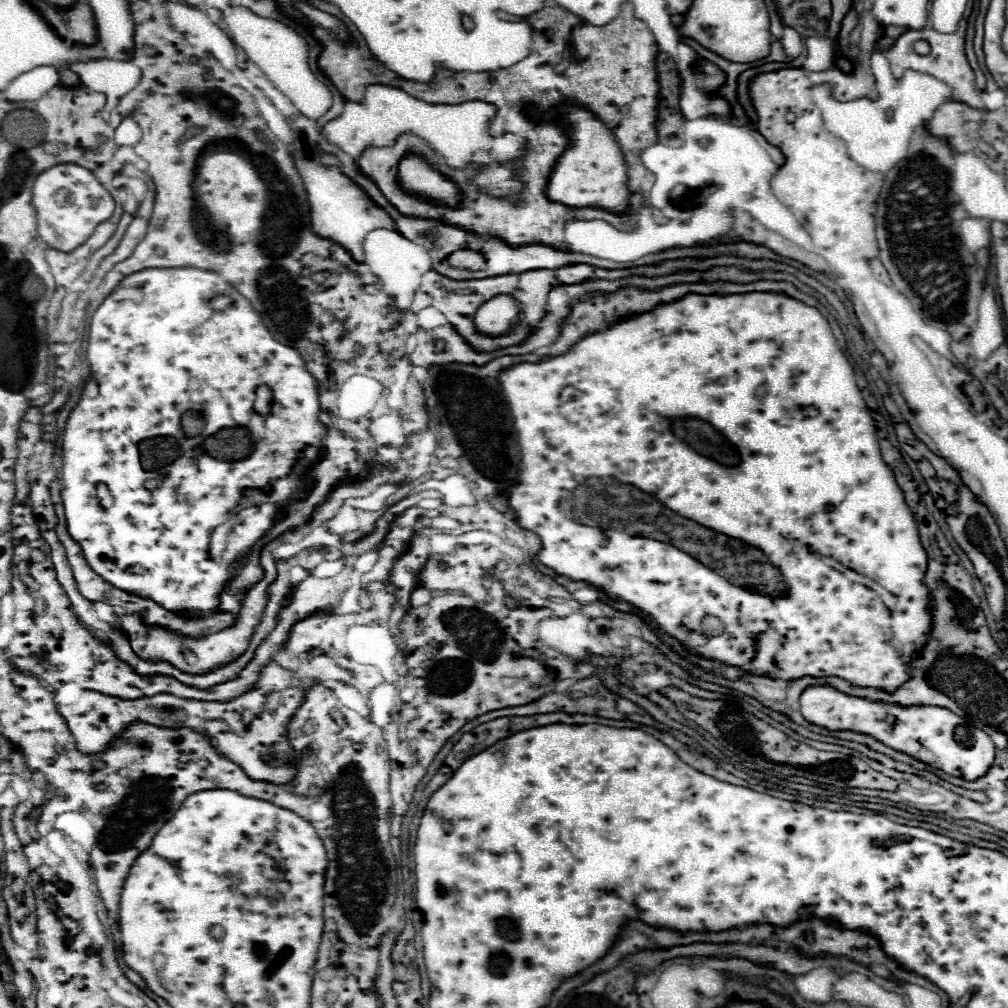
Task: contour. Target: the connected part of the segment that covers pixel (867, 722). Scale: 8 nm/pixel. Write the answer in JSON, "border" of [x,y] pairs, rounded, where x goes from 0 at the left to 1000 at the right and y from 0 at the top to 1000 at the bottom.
{"border":[[[801,681],[795,688],[795,708],[803,716],[822,724],[846,724],[864,728],[888,744],[894,744],[926,762],[957,774],[975,770],[987,752],[987,738],[973,722],[957,716],[953,710],[934,700],[874,698],[850,690],[840,690],[826,681]]]}

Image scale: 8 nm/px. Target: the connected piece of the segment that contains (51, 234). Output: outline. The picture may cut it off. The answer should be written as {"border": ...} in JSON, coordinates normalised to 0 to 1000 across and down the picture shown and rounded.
{"border":[[[57,163],[39,173],[33,185],[33,204],[37,208],[39,234],[47,244],[61,250],[70,250],[80,244],[96,222],[108,218],[114,208],[114,200],[102,183],[86,167],[76,163]]]}

